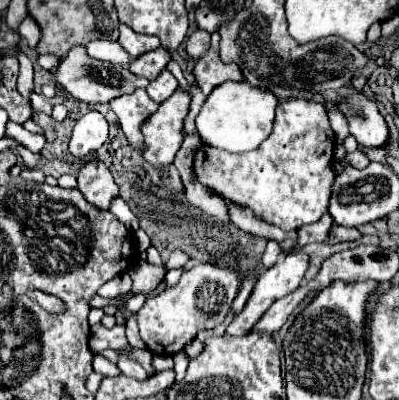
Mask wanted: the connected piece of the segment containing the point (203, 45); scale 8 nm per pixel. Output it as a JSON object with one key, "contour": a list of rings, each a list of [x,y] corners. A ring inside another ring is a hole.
{"contour":[[[195,30],[195,32],[189,36],[189,40],[187,40],[187,54],[189,54],[193,60],[201,58],[201,56],[209,50],[209,38],[211,38],[209,32],[205,32],[205,30]]]}

